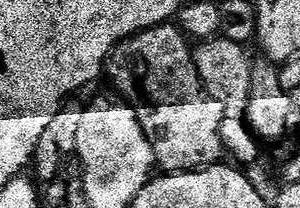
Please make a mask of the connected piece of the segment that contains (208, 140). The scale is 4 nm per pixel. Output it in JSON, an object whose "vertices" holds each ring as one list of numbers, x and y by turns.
{"vertices":[[178,24,155,25,120,41,105,66,105,77,115,84,118,96,135,110,153,149,156,166,164,174,205,169,220,164,225,157,221,143,225,107,208,95,195,66,192,46,187,44,189,38]]}

